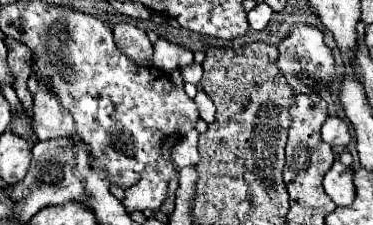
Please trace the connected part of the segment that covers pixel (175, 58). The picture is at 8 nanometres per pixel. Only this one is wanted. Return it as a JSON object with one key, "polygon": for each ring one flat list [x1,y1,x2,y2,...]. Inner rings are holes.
{"polygon":[[159,39,155,45,155,55,153,55,153,65,161,71,171,71,171,69,183,69,193,65,193,53,185,47,173,45,165,39]]}

